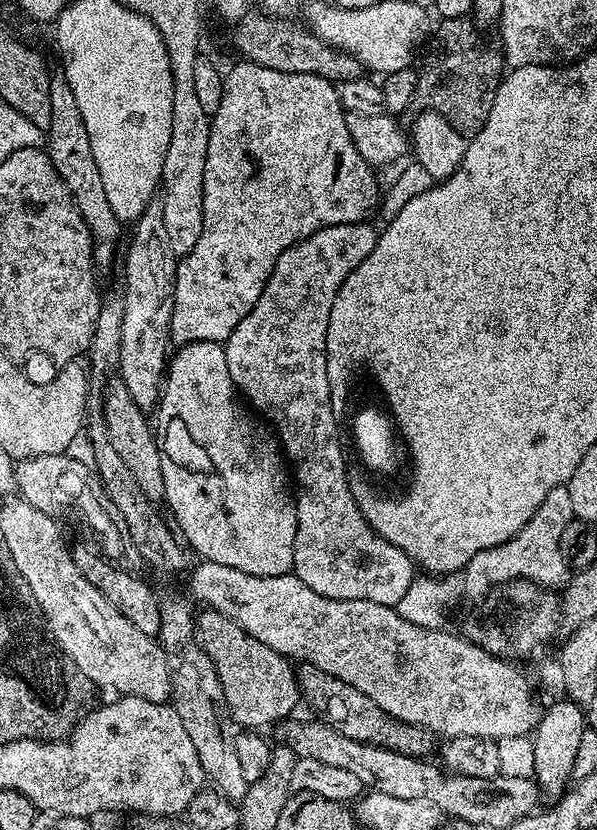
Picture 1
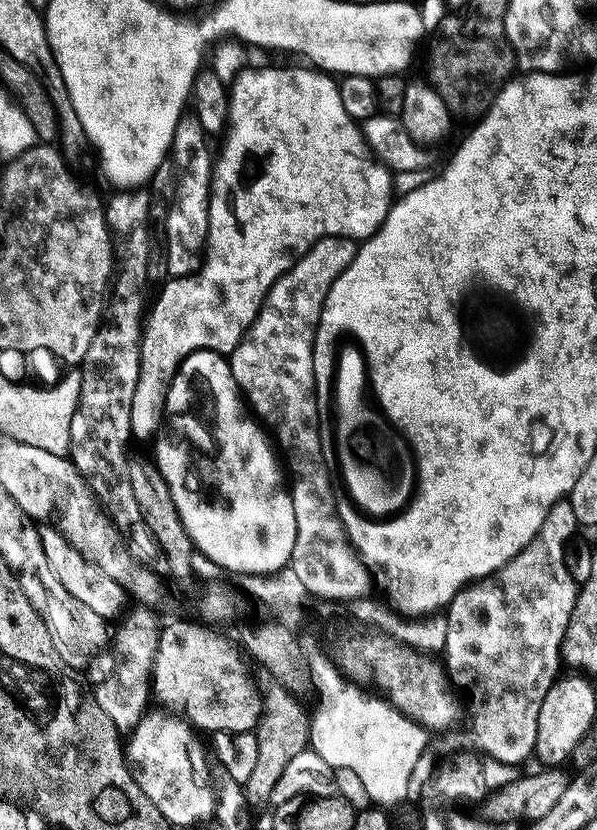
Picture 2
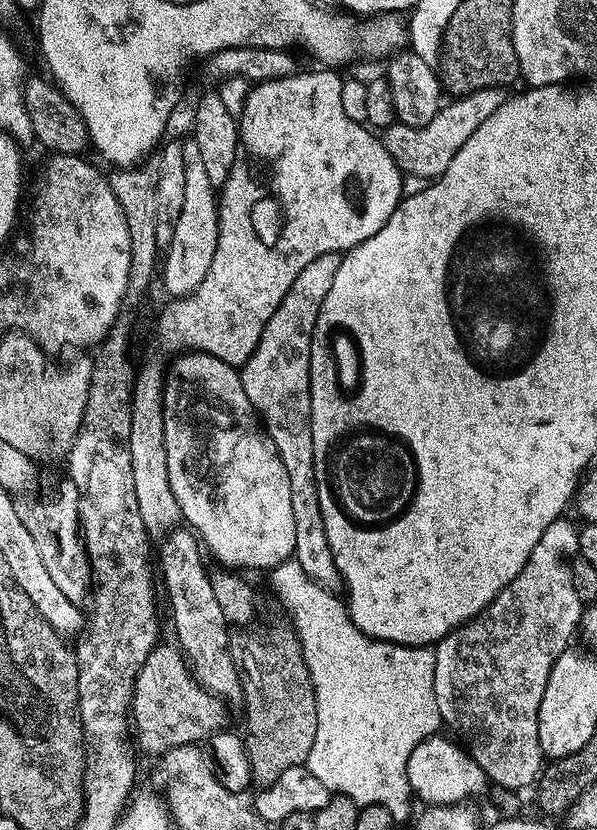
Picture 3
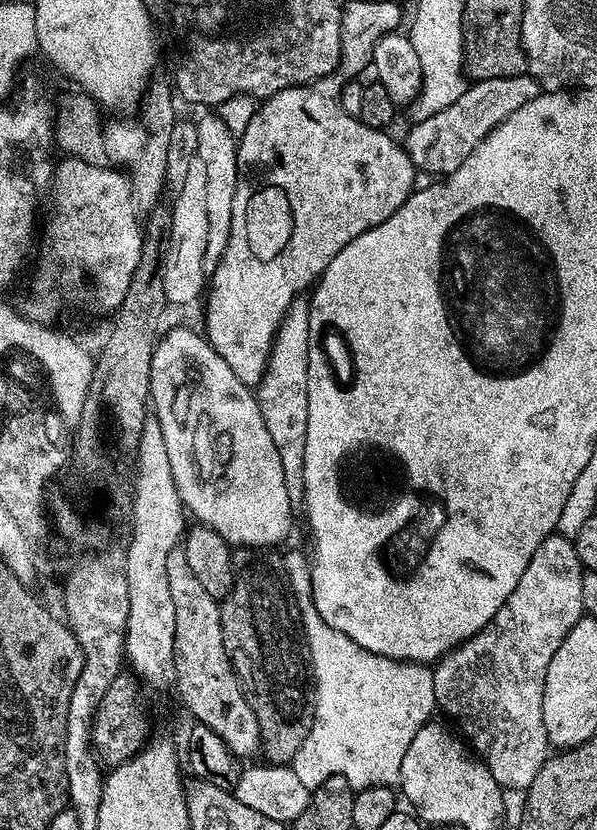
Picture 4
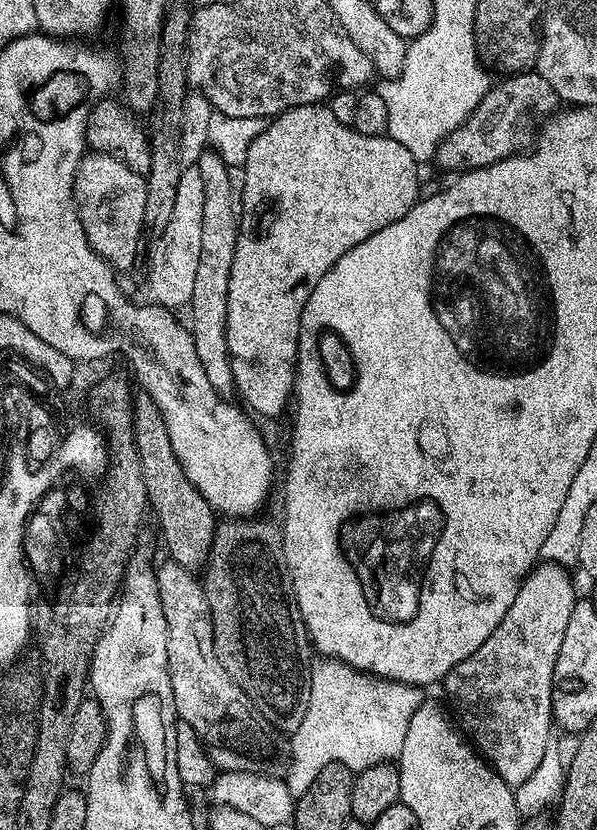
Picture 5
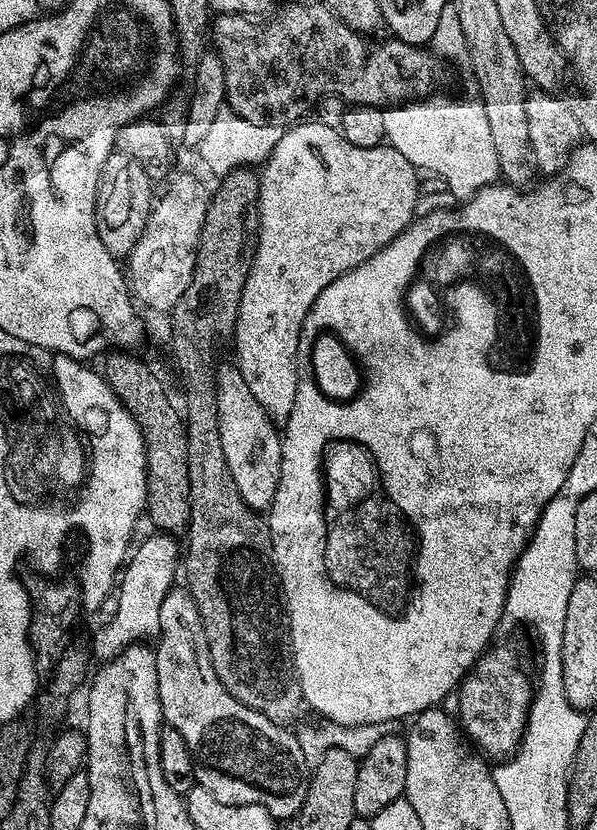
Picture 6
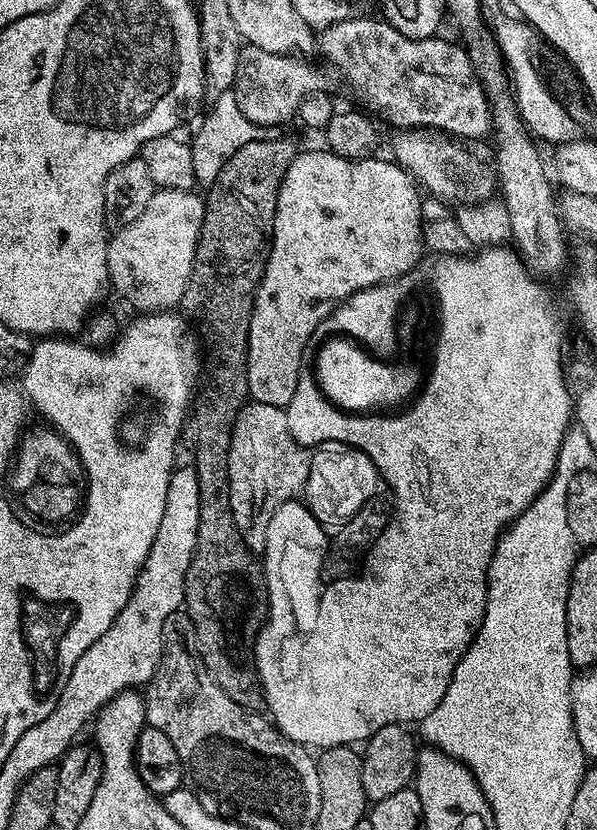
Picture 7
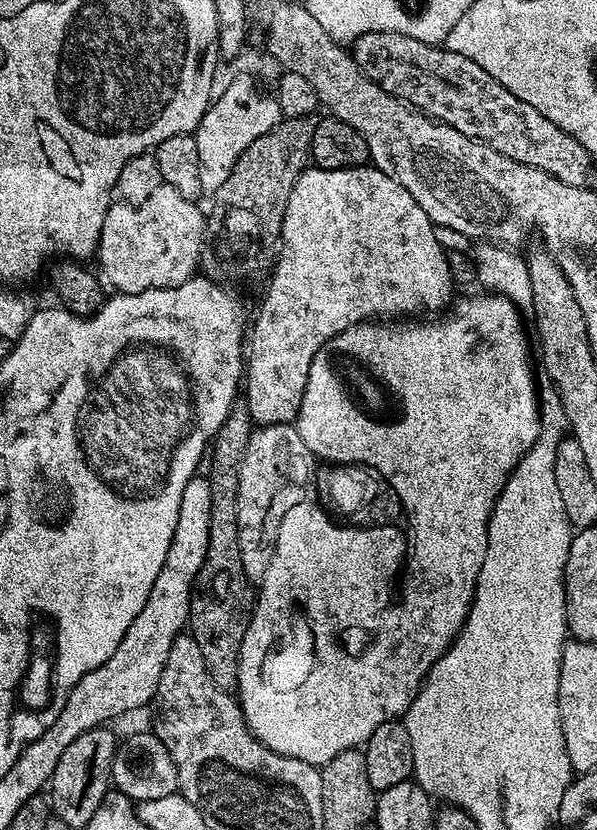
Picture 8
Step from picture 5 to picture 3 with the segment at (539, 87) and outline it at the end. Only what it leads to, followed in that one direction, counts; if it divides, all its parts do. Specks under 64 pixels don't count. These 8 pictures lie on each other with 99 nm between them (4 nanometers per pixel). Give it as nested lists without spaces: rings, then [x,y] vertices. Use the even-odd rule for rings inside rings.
[[[483,88],[468,96],[449,99],[426,126],[415,128],[397,122],[383,129],[382,139],[386,150],[400,167],[401,173],[418,175],[420,172],[432,172],[436,177],[440,176],[446,166],[454,162],[454,154],[462,150],[466,138],[470,138],[470,134],[474,134],[474,130],[478,130],[478,126],[482,126],[482,122],[486,122],[486,118],[490,118],[490,114],[494,114],[505,99],[504,88]]]

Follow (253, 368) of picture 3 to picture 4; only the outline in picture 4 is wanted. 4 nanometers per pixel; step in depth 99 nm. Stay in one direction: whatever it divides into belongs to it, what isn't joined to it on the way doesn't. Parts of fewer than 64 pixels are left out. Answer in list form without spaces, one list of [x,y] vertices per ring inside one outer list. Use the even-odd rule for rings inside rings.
[[[298,298],[282,318],[280,329],[268,355],[264,377],[255,389],[256,400],[278,446],[278,458],[282,458],[282,478],[286,478],[286,494],[294,506],[303,505],[306,500],[304,487],[304,455],[306,454],[306,422],[308,421],[308,399],[306,398],[306,366],[310,354],[310,304],[307,299]]]

